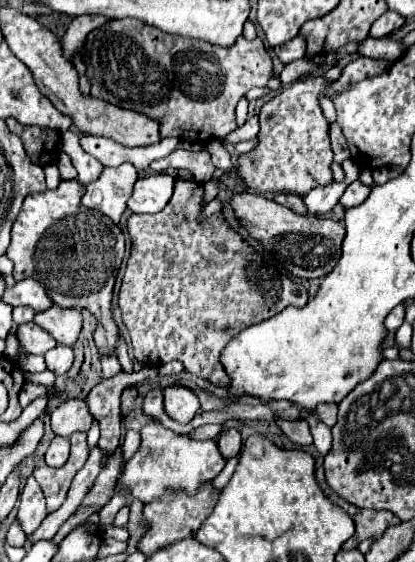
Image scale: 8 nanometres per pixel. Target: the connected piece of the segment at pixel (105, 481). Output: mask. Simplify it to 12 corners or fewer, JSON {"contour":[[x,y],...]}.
{"contour":[[123,449],[111,455],[79,509],[59,527],[59,543],[109,503],[123,465]]}

